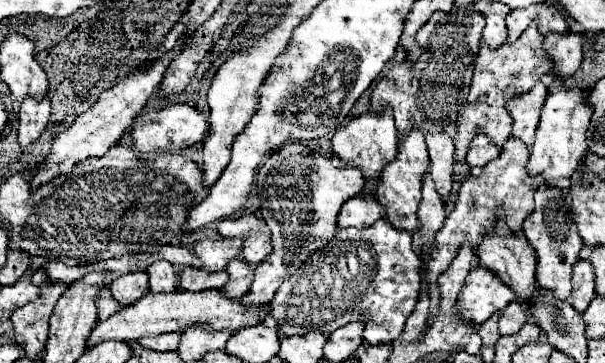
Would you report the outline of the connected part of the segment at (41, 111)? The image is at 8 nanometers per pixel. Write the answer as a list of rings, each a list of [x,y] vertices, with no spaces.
[[[47,96],[41,102],[33,98],[23,100],[19,114],[17,114],[17,120],[19,120],[17,138],[23,148],[41,136],[41,132],[45,130],[49,122],[49,116],[51,116],[51,102]]]

